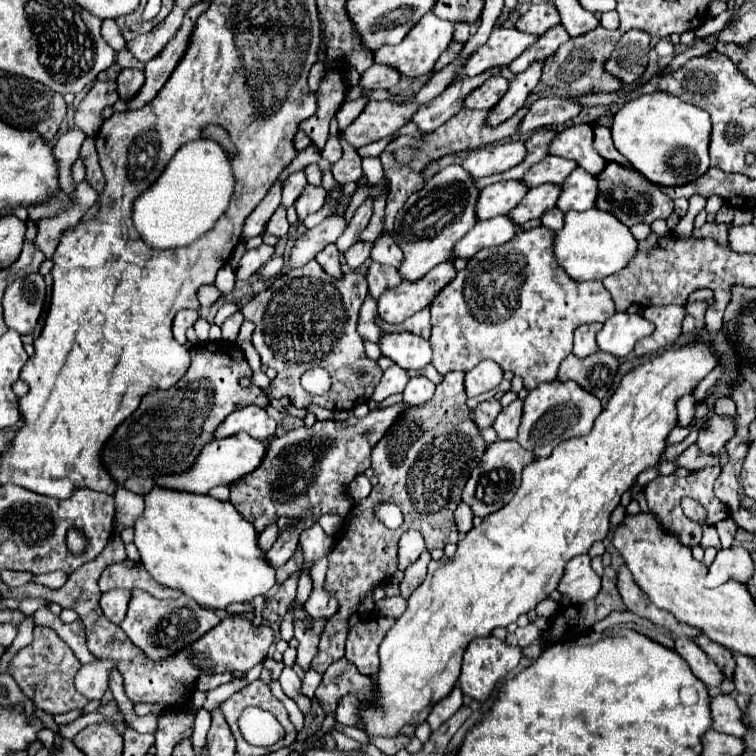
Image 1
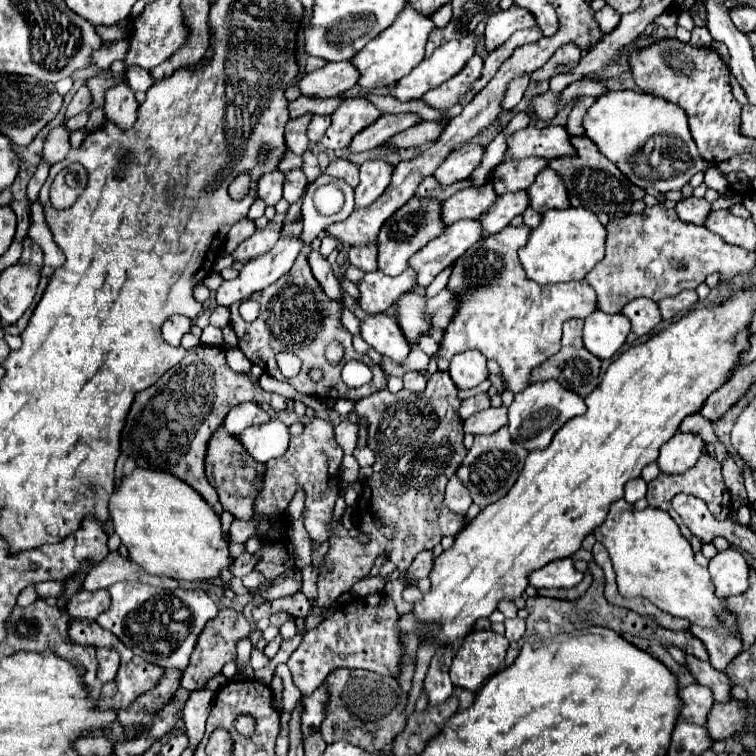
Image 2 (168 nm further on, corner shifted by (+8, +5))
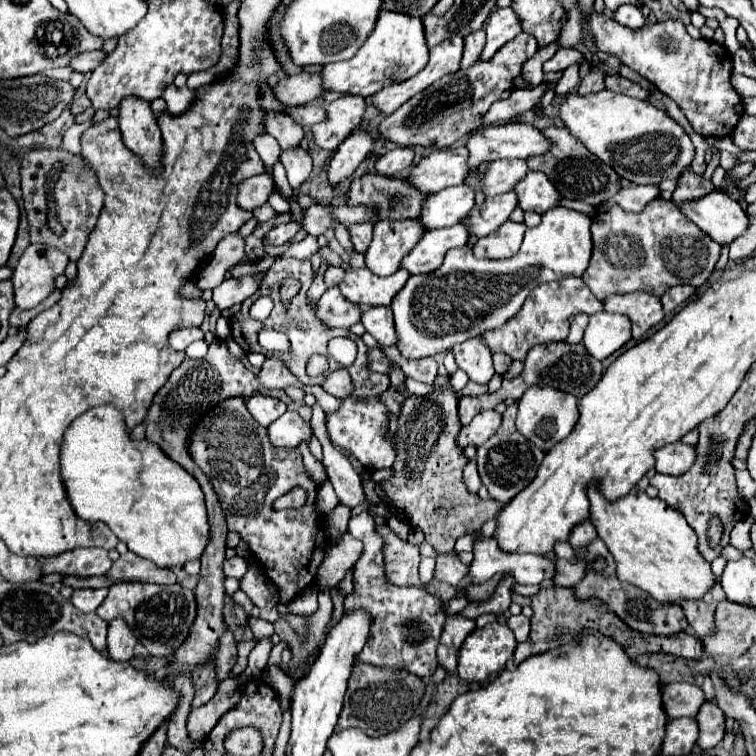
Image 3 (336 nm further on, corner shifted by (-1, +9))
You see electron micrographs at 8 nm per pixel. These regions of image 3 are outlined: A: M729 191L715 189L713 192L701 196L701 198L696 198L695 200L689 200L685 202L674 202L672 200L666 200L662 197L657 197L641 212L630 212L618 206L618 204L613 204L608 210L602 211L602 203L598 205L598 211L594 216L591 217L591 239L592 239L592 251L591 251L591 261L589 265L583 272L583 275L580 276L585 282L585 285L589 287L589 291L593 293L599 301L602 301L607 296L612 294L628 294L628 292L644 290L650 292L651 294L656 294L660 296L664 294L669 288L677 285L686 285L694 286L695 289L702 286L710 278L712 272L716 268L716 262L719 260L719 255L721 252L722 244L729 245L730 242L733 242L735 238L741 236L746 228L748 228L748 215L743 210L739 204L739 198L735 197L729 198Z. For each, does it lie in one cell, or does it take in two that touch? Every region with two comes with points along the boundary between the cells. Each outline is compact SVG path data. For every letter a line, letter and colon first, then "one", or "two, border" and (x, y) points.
A: two, border (674, 202), (674, 206), (682, 215), (690, 219), (706, 234), (721, 244)

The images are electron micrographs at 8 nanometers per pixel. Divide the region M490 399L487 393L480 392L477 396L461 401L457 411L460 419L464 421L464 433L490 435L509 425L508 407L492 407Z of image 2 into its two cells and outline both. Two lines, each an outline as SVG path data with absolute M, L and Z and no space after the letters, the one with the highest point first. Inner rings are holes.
M479 393L477 396L472 396L467 398L467 400L461 401L461 406L458 411L458 415L460 415L460 419L466 420L477 414L481 410L485 410L485 408L490 407L490 397L487 393Z
M503 405L498 408L490 406L481 410L470 418L463 420L464 433L490 435L499 432L500 428L509 425L507 410L508 407Z

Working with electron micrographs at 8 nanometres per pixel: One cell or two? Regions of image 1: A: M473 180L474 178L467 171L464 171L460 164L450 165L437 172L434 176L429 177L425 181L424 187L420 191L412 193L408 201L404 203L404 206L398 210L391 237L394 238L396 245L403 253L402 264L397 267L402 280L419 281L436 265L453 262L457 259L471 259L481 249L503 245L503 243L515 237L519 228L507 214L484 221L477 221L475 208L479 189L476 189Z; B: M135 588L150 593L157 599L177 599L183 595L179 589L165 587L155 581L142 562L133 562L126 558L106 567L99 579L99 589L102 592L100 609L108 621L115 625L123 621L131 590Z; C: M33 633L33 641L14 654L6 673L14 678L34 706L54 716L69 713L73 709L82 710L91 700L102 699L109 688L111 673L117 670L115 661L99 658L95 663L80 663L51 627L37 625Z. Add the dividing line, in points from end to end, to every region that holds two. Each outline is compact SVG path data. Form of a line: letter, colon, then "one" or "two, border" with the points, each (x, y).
A: two, border (477, 222), (455, 243), (453, 254), (450, 258), (451, 261)
B: two, border (130, 590), (116, 587), (102, 592)
C: two, border (82, 663), (75, 673), (74, 686), (90, 700)

